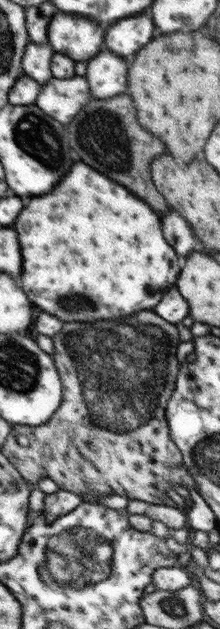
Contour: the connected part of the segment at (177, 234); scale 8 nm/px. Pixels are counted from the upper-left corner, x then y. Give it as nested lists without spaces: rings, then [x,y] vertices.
[[[173,209],[163,215],[163,231],[167,231],[167,239],[171,239],[171,247],[175,247],[179,255],[189,255],[199,247],[199,241],[195,241],[197,237],[193,235],[189,223]]]

